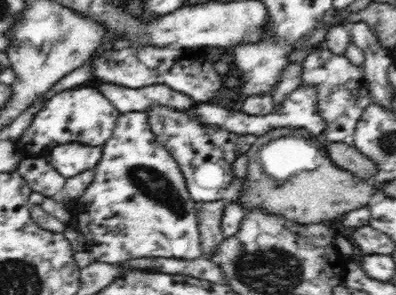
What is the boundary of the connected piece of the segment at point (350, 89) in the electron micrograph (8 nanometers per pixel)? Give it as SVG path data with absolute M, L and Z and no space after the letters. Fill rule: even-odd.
M310 49L311 53L302 64L302 82L304 86L318 88L318 112L326 120L326 129L320 137L328 142L353 143L353 133L364 108L373 103L363 68L352 64L345 55L331 53L326 49Z

